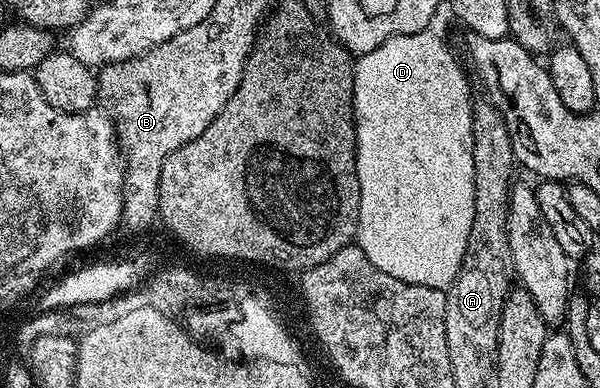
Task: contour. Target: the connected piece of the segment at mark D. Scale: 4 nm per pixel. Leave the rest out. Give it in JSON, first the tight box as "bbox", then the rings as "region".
{"bbox":[353,30,475,289],"region":[[[432,30],[411,33],[410,35],[396,35],[383,45],[371,49],[371,53],[360,56],[353,64],[353,123],[357,127],[357,176],[359,177],[359,225],[357,226],[356,246],[363,249],[363,253],[373,262],[376,267],[383,269],[383,273],[391,273],[391,277],[399,277],[399,281],[407,281],[415,285],[427,285],[428,287],[439,287],[445,289],[459,272],[460,262],[463,261],[464,250],[467,249],[467,241],[471,232],[472,217],[475,216],[475,173],[472,165],[472,113],[473,104],[471,96],[469,97],[469,83],[465,80],[465,75],[461,72],[461,67],[457,64],[449,47],[440,39],[439,36],[433,35]]]}

